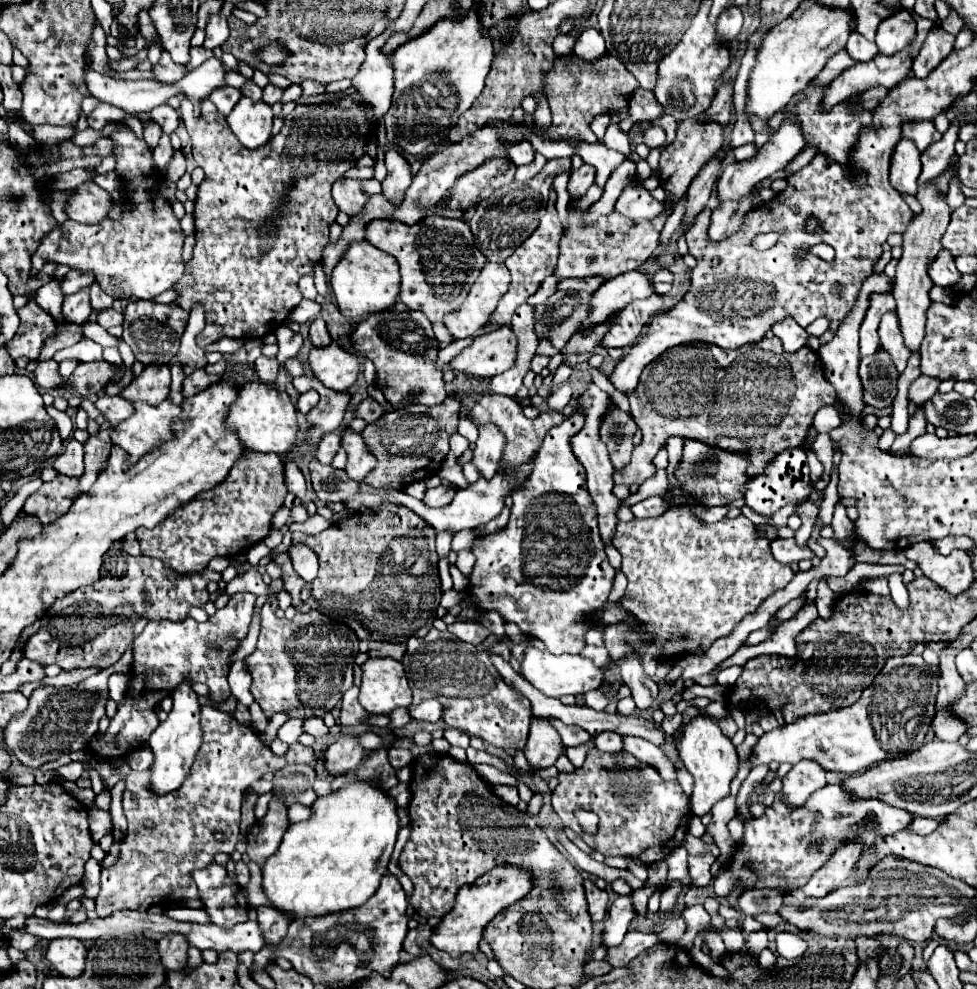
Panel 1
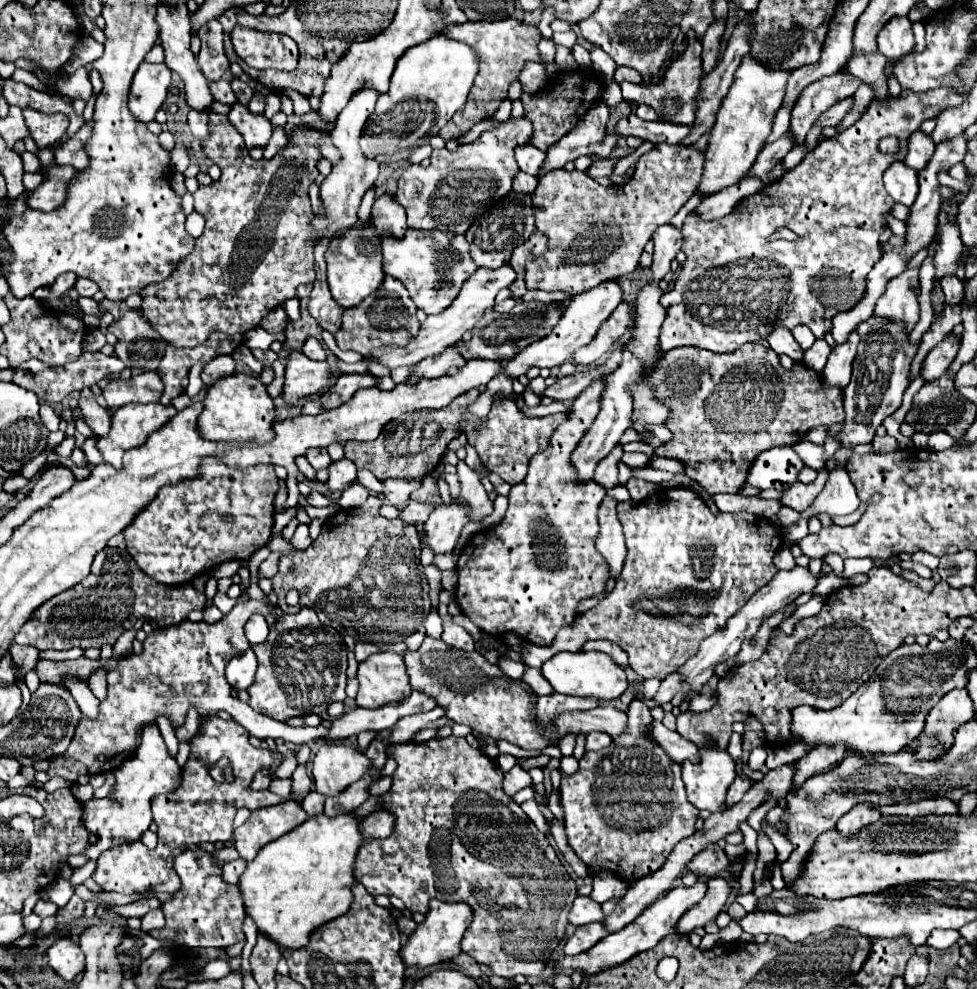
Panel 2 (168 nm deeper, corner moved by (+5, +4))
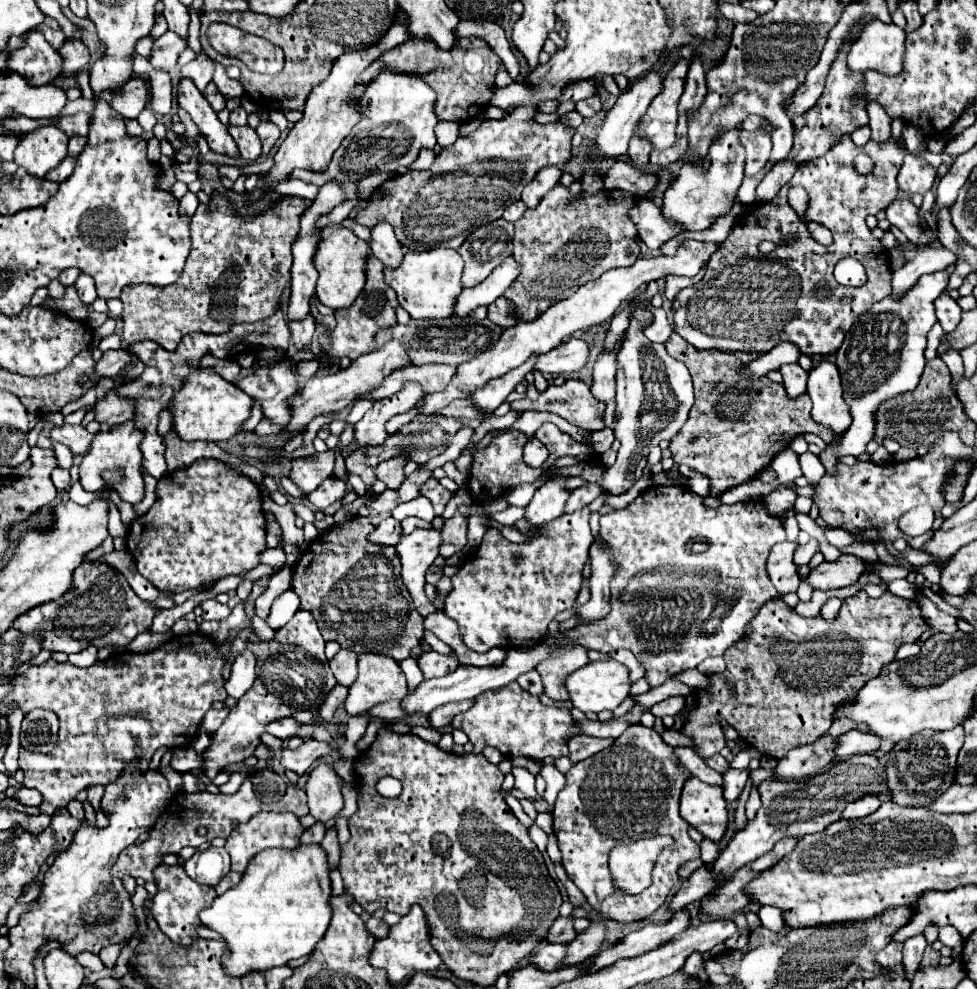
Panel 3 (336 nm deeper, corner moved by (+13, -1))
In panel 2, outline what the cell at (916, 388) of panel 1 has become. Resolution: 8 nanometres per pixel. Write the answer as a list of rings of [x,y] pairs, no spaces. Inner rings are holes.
[[[947,334],[943,338],[943,342],[939,342],[925,358],[925,364],[923,364],[923,376],[925,380],[935,380],[939,378],[947,366],[955,360],[957,352],[959,352],[959,344],[961,344],[961,338],[955,336],[955,334]]]

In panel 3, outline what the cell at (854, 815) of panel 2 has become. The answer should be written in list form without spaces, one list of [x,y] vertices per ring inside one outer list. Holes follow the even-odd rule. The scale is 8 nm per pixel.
[[[867,795],[867,797],[861,797],[859,801],[855,801],[853,805],[847,805],[841,817],[845,817],[845,819],[861,819],[861,817],[871,815],[879,807],[881,807],[879,797],[877,795]]]

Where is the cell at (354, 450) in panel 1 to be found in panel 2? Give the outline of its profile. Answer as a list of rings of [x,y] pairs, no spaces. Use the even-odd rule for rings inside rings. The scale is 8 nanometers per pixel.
[[[343,458],[329,466],[329,478],[325,486],[329,492],[343,492],[349,484],[355,482],[355,478],[357,478],[357,468],[353,466],[351,460]]]

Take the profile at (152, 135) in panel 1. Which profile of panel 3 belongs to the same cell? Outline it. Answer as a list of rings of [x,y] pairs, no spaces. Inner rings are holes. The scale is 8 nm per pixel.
[[[133,77],[129,83],[125,83],[123,91],[111,101],[113,109],[119,111],[125,119],[137,119],[139,113],[149,103],[149,87],[143,79]]]

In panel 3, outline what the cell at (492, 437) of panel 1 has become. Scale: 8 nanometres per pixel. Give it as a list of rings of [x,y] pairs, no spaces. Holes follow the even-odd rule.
[[[455,511],[451,519],[445,521],[441,533],[443,533],[443,543],[441,543],[441,555],[443,557],[453,557],[457,553],[463,553],[467,547],[467,523],[469,519]]]

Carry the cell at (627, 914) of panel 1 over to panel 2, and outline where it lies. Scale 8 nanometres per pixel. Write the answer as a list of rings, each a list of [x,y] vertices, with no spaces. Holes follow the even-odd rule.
[[[603,922],[581,926],[571,936],[567,936],[565,946],[563,946],[563,952],[565,952],[565,956],[577,956],[577,954],[589,950],[591,946],[595,946],[607,934],[609,932],[607,932],[607,928],[605,928]]]

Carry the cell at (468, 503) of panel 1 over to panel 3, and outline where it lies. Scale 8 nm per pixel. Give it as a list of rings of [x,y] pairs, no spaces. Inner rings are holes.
[[[433,527],[417,529],[401,537],[401,541],[397,543],[397,553],[401,559],[401,577],[411,593],[413,605],[423,617],[435,611],[433,603],[425,597],[423,587],[425,587],[425,573],[439,555],[439,545],[441,545],[441,531]]]

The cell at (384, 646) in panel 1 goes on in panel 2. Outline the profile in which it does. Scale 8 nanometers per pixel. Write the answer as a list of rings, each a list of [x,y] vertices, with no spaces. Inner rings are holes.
[[[357,642],[357,646],[355,646],[355,660],[357,662],[363,662],[369,654],[375,654],[377,652],[377,646],[373,646],[373,644],[363,644],[363,642]]]

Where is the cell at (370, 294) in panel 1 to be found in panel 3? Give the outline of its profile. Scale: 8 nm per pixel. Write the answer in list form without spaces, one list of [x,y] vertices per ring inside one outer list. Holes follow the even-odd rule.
[[[327,225],[325,239],[321,239],[321,247],[317,249],[317,259],[313,259],[319,271],[319,279],[317,279],[319,301],[331,309],[349,307],[365,287],[367,257],[369,257],[367,241],[359,239],[351,229],[345,229],[343,225]]]

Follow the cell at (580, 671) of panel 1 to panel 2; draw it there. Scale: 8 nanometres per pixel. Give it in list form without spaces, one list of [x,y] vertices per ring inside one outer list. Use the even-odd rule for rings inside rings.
[[[559,652],[551,660],[547,660],[541,668],[547,682],[553,686],[553,690],[567,694],[567,696],[579,696],[579,698],[593,698],[593,700],[615,700],[619,698],[627,688],[627,674],[625,670],[611,660],[611,656],[603,652]]]

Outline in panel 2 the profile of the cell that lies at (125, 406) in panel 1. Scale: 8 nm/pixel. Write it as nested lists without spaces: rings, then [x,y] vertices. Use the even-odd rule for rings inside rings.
[[[79,398],[79,406],[81,406],[81,414],[83,414],[83,420],[89,424],[89,428],[93,430],[93,436],[101,438],[109,432],[111,428],[111,414],[101,408],[95,398]]]

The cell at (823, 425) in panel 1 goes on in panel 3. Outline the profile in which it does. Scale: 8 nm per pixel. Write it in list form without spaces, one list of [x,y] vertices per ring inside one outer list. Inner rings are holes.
[[[807,451],[807,453],[803,453],[803,455],[799,457],[799,461],[801,461],[801,471],[803,471],[803,475],[807,477],[807,481],[819,483],[819,479],[825,475],[825,469],[821,467],[819,457],[813,455],[811,451]]]

